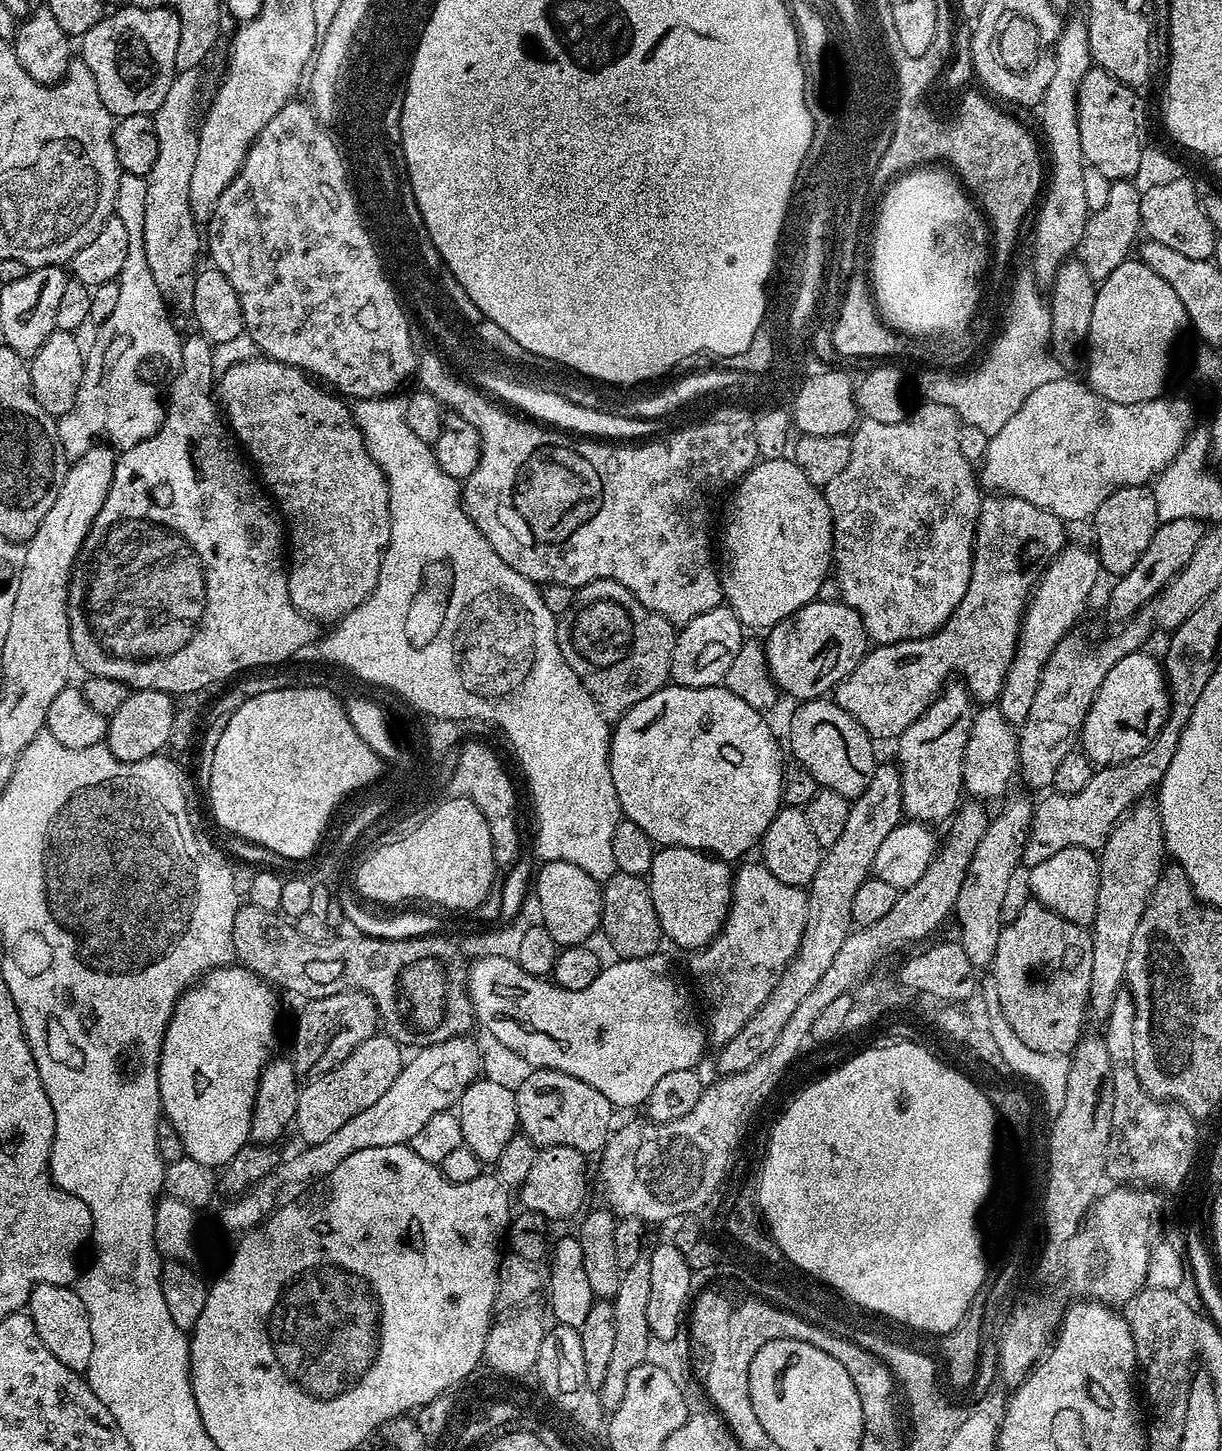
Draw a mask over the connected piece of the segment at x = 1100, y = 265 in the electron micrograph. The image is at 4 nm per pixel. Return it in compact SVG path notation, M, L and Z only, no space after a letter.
M1113 180L1110 194L1102 210L1089 215L1086 226L1082 230L1082 238L1078 249L1078 258L1082 266L1086 266L1086 274L1097 282L1110 278L1122 262L1133 255L1136 235L1141 235L1140 197L1142 192L1136 188L1132 180Z

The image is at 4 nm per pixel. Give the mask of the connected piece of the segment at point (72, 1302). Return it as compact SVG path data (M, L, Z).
M38 1284L32 1289L26 1311L34 1322L38 1338L46 1342L46 1350L50 1350L58 1362L70 1366L70 1370L87 1373L90 1354L94 1350L94 1334L90 1334L90 1314L86 1314L86 1306L82 1306L82 1298L78 1298L75 1287L67 1284Z

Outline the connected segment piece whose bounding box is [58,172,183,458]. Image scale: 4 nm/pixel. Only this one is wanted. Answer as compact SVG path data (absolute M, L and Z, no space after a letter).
M129 172L123 173L118 182L114 215L122 218L126 235L130 237L130 246L126 250L126 266L122 266L120 271L117 306L114 314L110 314L102 325L103 331L112 332L108 336L108 348L113 356L100 380L98 352L94 348L87 349L84 382L76 404L58 420L60 441L64 453L70 458L82 455L101 437L109 445L123 450L133 448L138 442L153 436L164 421L166 408L160 384L167 385L180 371L183 343L178 336L176 340L178 329L170 316L168 320L169 309L158 286L154 286L150 266L146 266L142 226L146 218L147 185L145 177Z

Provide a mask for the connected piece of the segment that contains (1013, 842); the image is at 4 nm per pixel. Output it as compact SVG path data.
M1024 796L1006 797L1004 805L997 810L996 816L994 812L989 819L986 834L982 834L982 842L978 842L974 858L970 858L966 878L962 878L962 886L958 890L953 908L954 918L958 920L960 930L958 943L963 946L968 960L978 970L989 967L997 952L997 942L1002 927L1000 914L1004 899L1008 896L1008 883L1011 882L1016 867L1021 867L1022 864L1024 843L1028 837L1033 807L1033 801L1028 801Z

